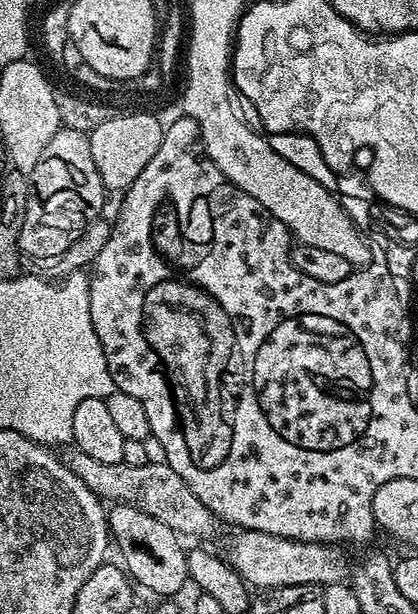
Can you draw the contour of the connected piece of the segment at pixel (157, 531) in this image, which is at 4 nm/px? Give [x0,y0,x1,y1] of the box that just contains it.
[107,505,189,595]

